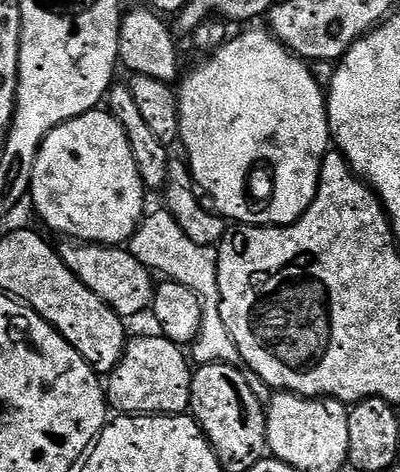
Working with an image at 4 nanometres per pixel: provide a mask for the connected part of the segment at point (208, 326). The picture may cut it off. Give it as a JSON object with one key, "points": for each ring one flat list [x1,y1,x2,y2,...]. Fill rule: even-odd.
{"points":[[159,208,159,211,144,217,127,248,148,270,161,272,162,277,185,285,200,298,203,312,202,328,191,348,194,363,199,366,209,363,239,366,242,363,239,349,229,336,224,320,221,319,220,285,217,284,218,249,214,246,194,244,165,208]]}

